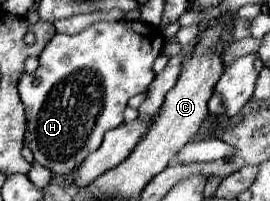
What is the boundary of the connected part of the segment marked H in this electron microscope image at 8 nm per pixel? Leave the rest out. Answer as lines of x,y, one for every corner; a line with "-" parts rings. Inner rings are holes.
120,20
97,22
75,36
55,34
39,56
39,68
19,80
27,116
25,140
35,162
55,174
69,174
95,152
103,134
123,124
127,100
145,92
155,78
153,62
163,50
161,36
149,24

